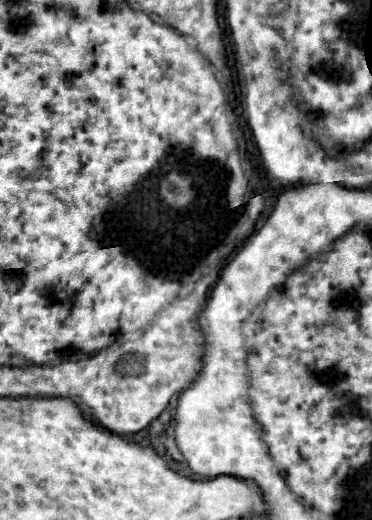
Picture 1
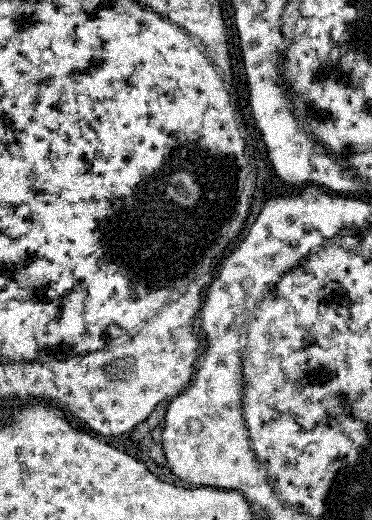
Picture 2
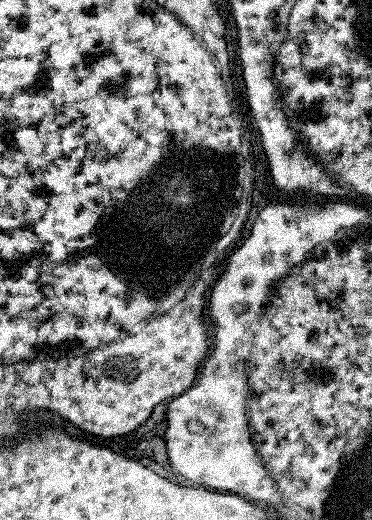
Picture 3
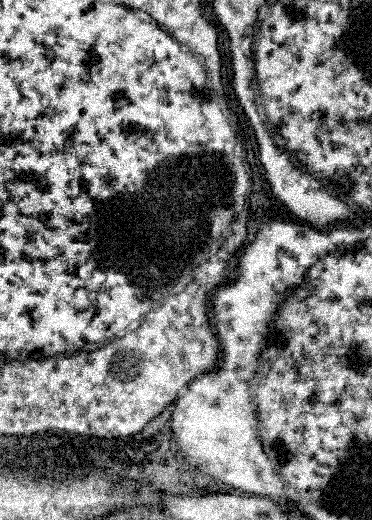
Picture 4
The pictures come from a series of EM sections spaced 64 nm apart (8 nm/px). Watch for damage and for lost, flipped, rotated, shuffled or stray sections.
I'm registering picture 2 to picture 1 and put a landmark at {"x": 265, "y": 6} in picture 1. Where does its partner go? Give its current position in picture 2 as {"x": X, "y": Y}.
{"x": 274, "y": 11}

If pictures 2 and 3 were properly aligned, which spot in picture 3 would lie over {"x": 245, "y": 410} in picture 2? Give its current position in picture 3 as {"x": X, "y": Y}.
{"x": 247, "y": 410}

